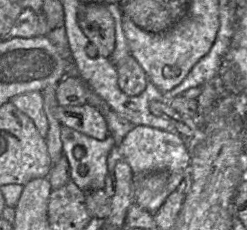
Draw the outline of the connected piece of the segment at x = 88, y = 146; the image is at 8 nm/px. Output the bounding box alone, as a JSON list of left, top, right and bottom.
[61,128,117,193]

